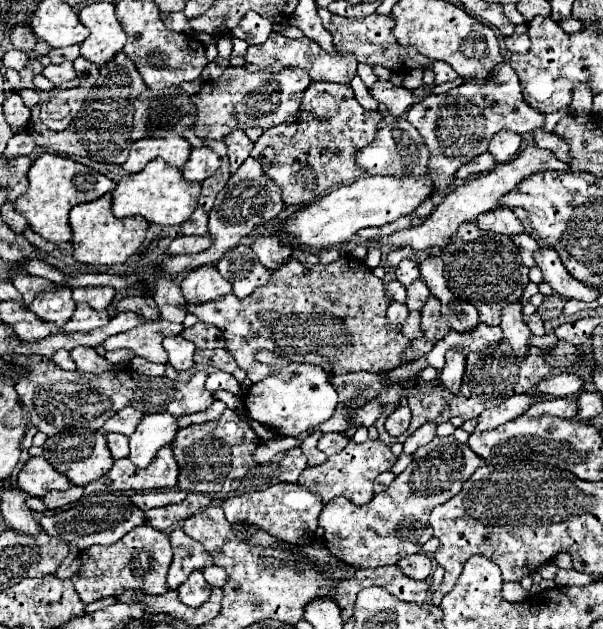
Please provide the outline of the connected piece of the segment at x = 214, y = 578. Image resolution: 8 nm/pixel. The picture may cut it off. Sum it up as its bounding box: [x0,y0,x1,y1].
[202,566,224,588]

